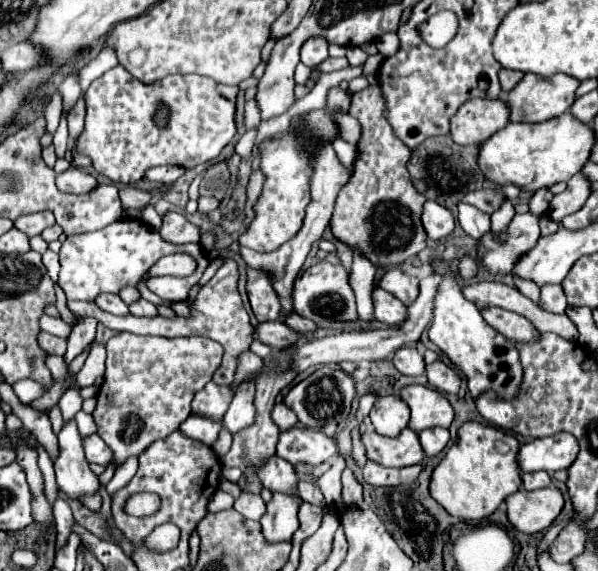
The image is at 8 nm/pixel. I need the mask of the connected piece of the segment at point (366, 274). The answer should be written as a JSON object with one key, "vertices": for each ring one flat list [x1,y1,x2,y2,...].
{"vertices":[[354,253,354,263,352,263,352,273,350,273,350,285,356,293,356,303,358,303,358,317,366,323,370,323,374,319,372,313,372,289,374,289,374,275,376,269,370,265,370,261,366,261,364,257,358,257,358,253]]}

